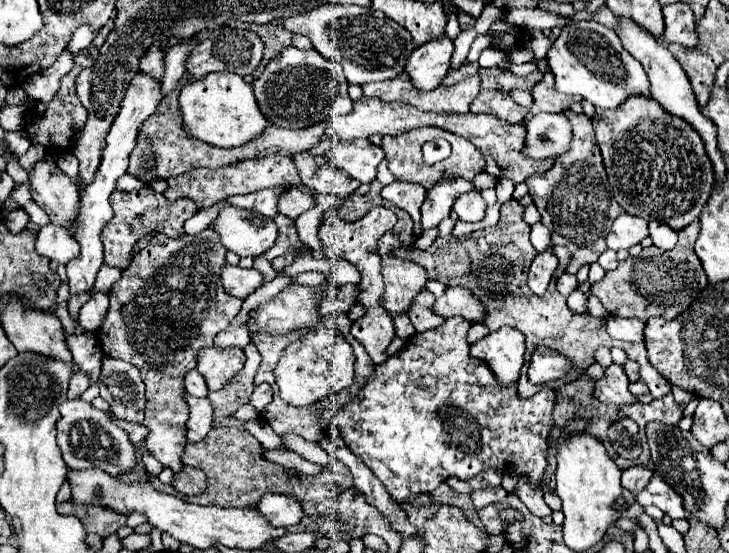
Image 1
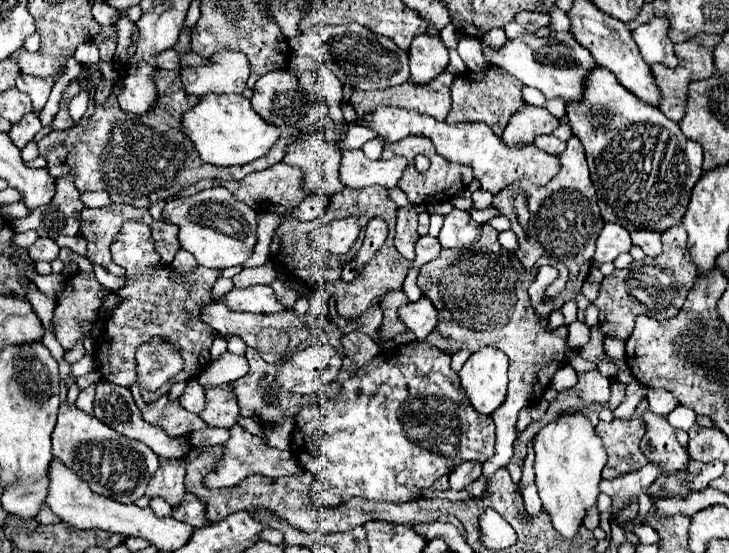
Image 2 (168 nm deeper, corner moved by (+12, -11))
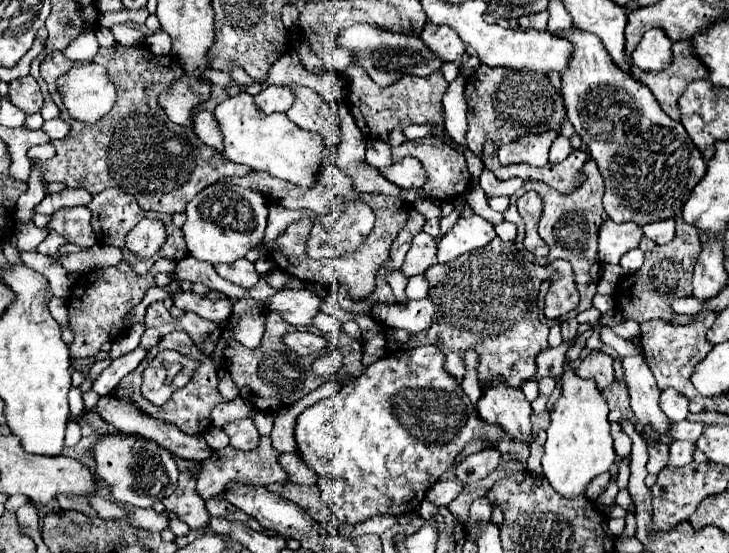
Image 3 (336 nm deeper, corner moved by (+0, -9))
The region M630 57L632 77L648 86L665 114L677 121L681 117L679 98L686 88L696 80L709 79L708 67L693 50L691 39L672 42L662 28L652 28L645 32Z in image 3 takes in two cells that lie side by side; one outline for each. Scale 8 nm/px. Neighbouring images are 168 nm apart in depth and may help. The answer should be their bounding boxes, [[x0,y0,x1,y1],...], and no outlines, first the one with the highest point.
[[631,28,673,71],[631,39,709,121]]

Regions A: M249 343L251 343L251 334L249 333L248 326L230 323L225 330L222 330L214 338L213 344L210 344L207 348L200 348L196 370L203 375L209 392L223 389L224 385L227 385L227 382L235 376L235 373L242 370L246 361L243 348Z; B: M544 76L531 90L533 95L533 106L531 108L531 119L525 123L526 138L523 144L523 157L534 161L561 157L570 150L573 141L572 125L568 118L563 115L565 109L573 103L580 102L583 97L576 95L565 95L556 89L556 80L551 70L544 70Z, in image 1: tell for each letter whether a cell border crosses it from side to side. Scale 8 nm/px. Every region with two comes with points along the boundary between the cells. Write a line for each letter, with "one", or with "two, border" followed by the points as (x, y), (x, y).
A: two, border (213, 345), (219, 348), (232, 345), (243, 347)
B: two, border (562, 113), (540, 111), (531, 116)

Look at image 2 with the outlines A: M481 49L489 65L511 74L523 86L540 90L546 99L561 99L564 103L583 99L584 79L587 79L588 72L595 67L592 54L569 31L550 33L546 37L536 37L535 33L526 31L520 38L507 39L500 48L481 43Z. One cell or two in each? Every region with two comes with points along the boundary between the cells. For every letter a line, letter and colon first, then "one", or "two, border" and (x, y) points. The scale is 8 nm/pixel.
A: one

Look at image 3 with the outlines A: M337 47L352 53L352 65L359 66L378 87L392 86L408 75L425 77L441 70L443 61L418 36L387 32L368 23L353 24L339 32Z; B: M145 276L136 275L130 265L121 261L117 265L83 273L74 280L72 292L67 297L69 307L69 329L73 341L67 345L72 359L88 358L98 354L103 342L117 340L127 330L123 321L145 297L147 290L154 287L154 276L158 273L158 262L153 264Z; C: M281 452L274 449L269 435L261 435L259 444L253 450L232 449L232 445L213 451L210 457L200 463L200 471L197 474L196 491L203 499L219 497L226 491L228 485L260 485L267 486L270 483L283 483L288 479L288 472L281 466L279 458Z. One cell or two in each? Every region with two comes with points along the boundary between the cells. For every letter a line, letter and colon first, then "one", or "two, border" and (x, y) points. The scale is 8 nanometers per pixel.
A: one
B: one
C: one

